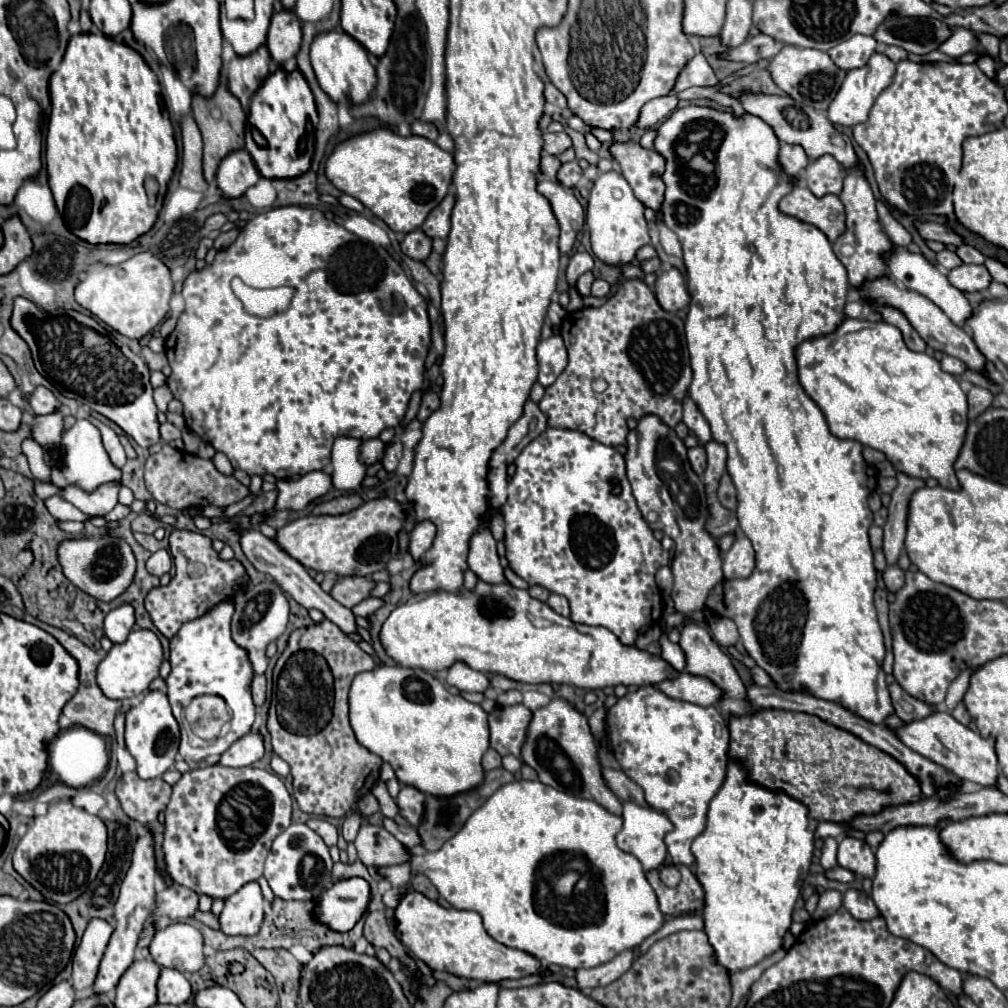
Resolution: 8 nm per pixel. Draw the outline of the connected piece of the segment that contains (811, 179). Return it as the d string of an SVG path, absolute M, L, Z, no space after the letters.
M827 154L805 168L805 182L807 188L819 198L827 194L839 196L839 192L843 190L843 170L837 160Z

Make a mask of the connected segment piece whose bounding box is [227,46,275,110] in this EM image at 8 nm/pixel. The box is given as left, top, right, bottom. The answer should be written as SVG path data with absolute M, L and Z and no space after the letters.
M267 46L257 48L249 56L235 56L227 66L227 84L229 92L243 104L243 110L249 108L251 96L261 88L263 80L275 72L273 60L267 52Z

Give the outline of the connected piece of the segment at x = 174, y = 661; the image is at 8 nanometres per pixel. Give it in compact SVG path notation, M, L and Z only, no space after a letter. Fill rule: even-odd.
M231 600L217 604L205 616L183 624L169 644L171 674L167 676L167 698L171 702L173 716L177 718L181 726L179 754L183 756L185 762L201 762L211 754L221 756L235 740L245 736L255 722L255 704L251 698L253 668L251 668L251 660L247 660L247 652L243 652L243 648L239 648L239 644L231 640L233 612L235 612L235 606ZM205 694L217 694L227 702L227 708L231 712L231 732L227 732L225 736L219 736L205 748L195 748L189 744L189 724L183 718L183 710L189 700L197 696L205 696Z

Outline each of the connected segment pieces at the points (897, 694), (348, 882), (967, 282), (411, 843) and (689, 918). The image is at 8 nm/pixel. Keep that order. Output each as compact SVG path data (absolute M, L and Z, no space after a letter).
M893 682L889 686L889 692L891 692L895 714L903 722L907 722L907 720L919 720L919 716L927 716L927 712L935 712L935 708L929 706L927 702L921 702L917 698L909 696L897 682Z
M365 878L337 880L331 888L323 890L311 916L335 932L349 932L363 918L371 904L371 886Z
M961 264L959 268L949 270L947 278L961 292L987 292L989 284L993 282L987 268L979 264Z
M385 818L383 826L385 826L401 844L405 844L407 848L415 848L415 846L421 846L421 844L423 844L423 842L421 842L421 836L419 836L417 830L411 828L411 826L397 826L397 824L395 824L393 820L389 820L389 818Z
M683 914L683 916L675 916L675 918L667 920L661 930L657 930L655 934L651 934L641 944L641 952L645 952L655 940L661 940L663 936L669 936L669 934L679 932L679 930L703 930L703 918L699 914Z

